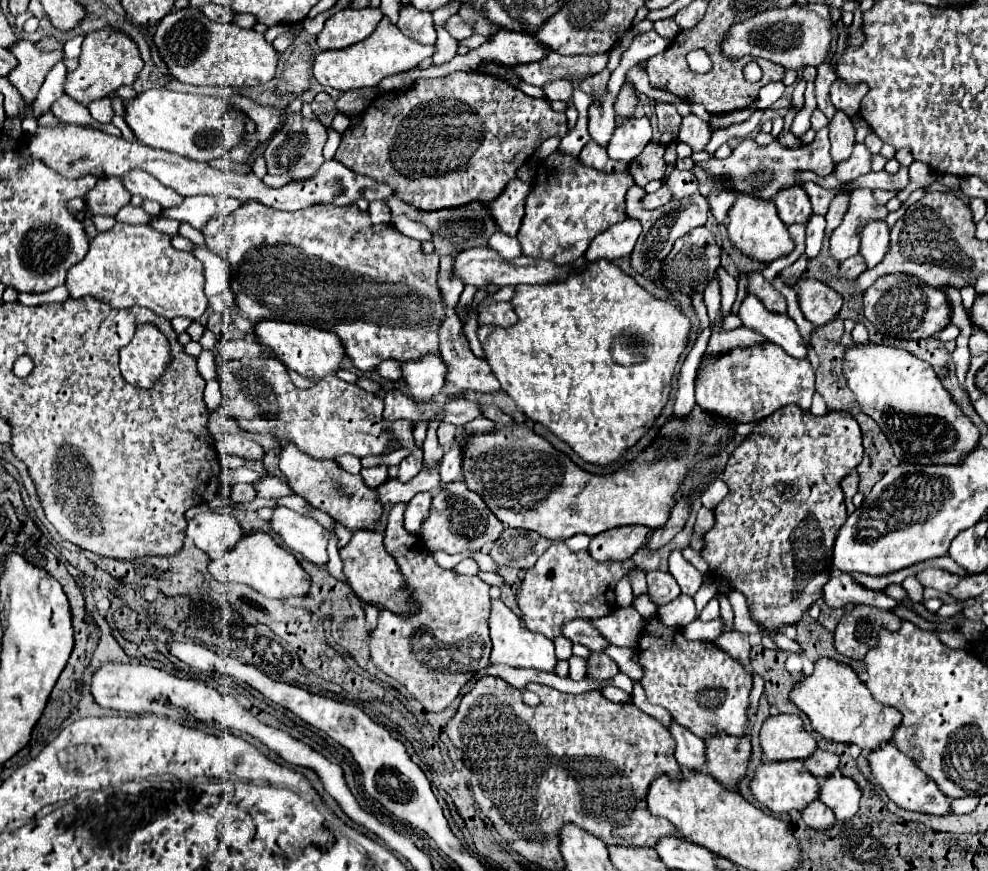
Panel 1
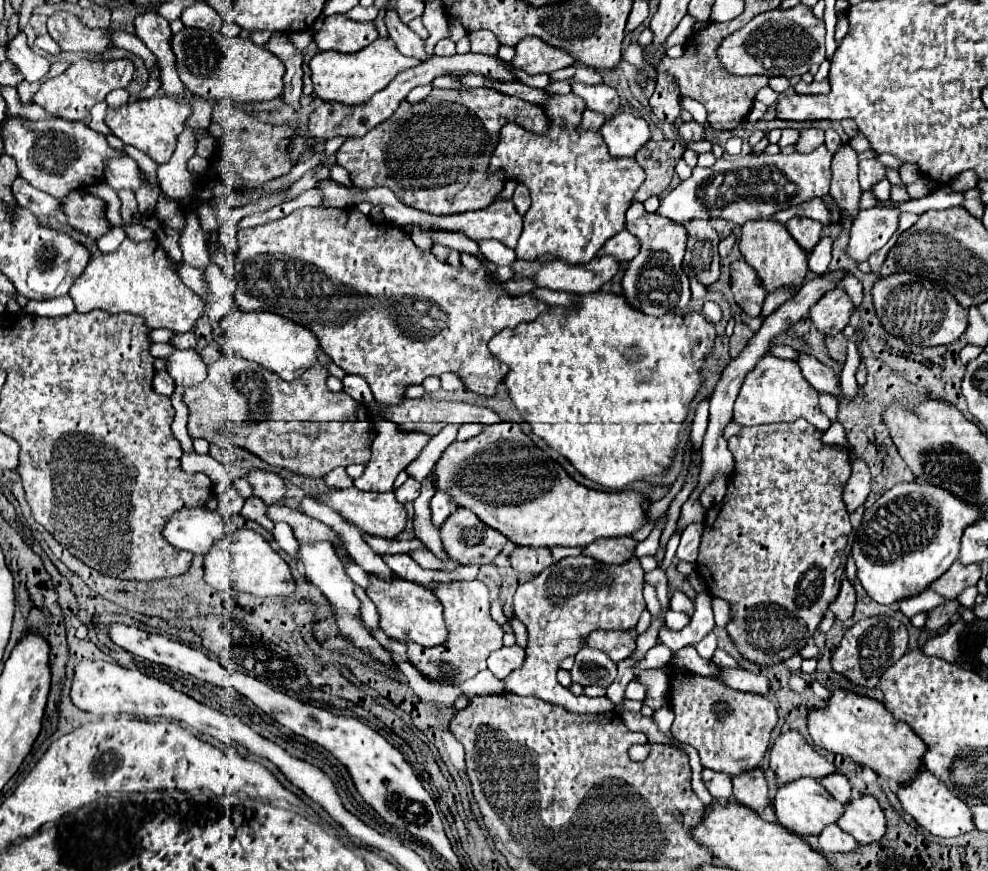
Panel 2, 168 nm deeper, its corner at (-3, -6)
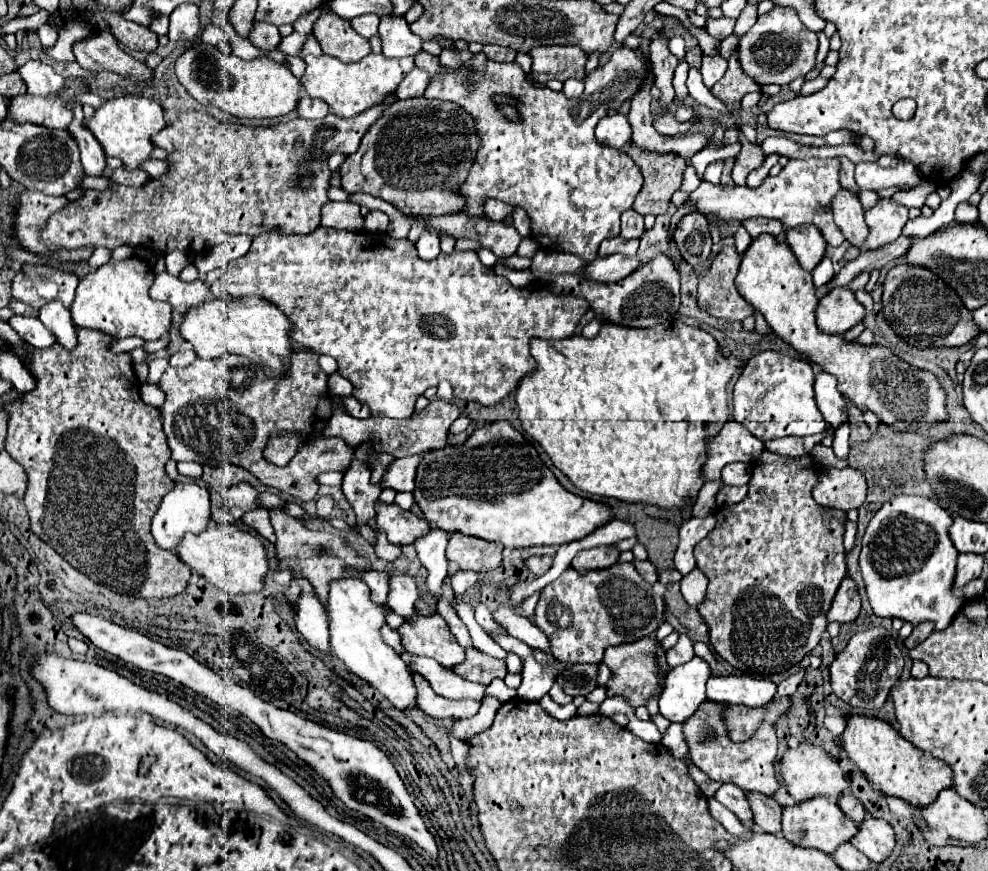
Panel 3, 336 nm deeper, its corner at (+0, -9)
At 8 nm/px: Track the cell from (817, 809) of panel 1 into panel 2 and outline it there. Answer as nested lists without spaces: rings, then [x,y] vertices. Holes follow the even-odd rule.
[[[828,825],[822,833],[820,833],[820,851],[826,853],[852,853],[856,851],[858,843],[854,841],[854,837],[850,837],[848,833],[844,833],[838,825]]]

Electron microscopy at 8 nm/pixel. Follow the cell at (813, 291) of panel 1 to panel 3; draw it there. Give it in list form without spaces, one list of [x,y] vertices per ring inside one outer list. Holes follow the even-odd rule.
[[[835,288],[819,300],[817,326],[827,334],[845,334],[851,326],[863,320],[865,308],[857,302],[853,290]]]

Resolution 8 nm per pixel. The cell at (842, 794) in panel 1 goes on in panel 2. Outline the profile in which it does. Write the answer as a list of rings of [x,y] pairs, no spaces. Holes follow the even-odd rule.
[[[868,795],[850,801],[838,825],[862,845],[876,843],[886,835],[886,817],[878,801]]]

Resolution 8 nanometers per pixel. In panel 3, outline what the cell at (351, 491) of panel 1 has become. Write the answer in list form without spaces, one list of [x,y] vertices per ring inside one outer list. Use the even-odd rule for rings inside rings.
[[[377,500],[375,510],[377,510],[375,516],[377,528],[383,530],[387,534],[387,540],[393,544],[401,544],[401,546],[411,544],[415,536],[421,536],[429,528],[427,520],[421,520],[413,512],[401,510],[395,504],[385,504]]]

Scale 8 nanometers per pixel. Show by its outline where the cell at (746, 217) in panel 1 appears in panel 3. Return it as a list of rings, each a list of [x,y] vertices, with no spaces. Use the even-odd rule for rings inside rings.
[[[759,234],[753,238],[743,254],[735,284],[739,294],[765,316],[771,330],[797,352],[807,354],[807,360],[821,366],[823,372],[833,374],[837,378],[839,392],[851,398],[861,410],[873,410],[879,420],[901,432],[917,430],[923,424],[929,426],[947,418],[945,392],[931,372],[923,372],[901,362],[889,348],[851,344],[817,328],[815,308],[819,298],[811,272],[797,264],[791,248],[785,242],[779,242],[777,236]]]

